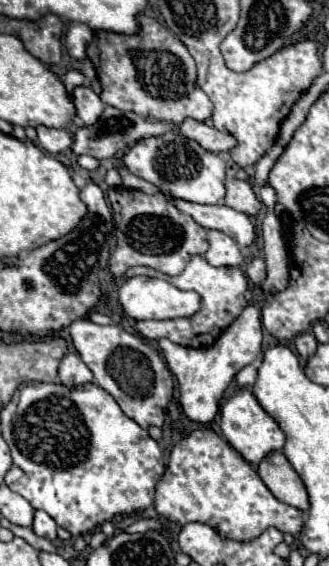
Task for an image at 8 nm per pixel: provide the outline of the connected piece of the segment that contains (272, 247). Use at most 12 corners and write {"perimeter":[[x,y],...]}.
{"perimeter":[[271,186],[259,190],[267,206],[263,250],[267,276],[263,294],[271,296],[289,284],[289,248],[283,226],[273,212]]}

